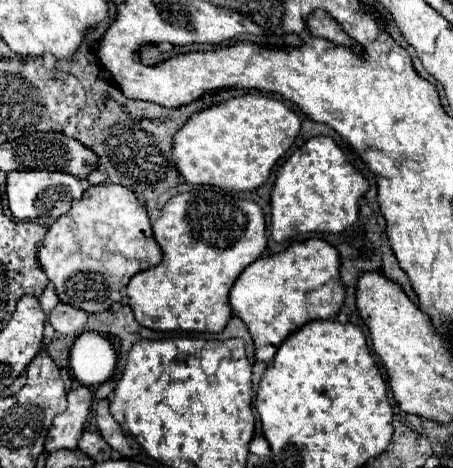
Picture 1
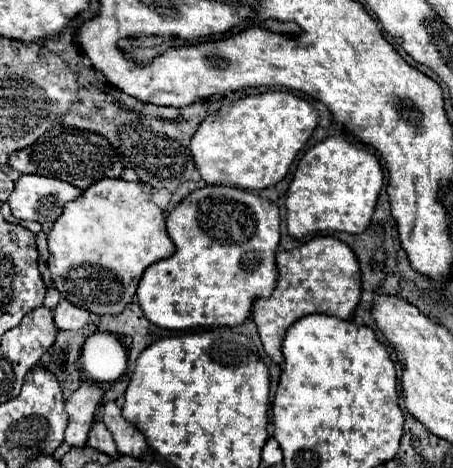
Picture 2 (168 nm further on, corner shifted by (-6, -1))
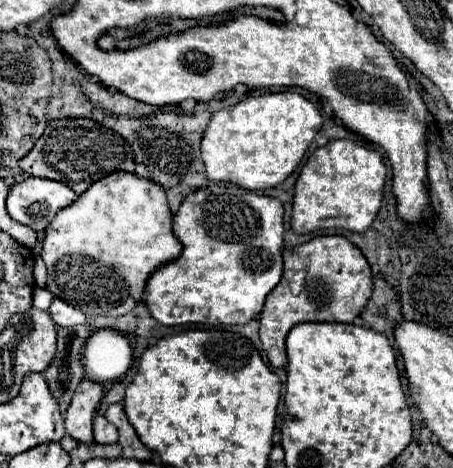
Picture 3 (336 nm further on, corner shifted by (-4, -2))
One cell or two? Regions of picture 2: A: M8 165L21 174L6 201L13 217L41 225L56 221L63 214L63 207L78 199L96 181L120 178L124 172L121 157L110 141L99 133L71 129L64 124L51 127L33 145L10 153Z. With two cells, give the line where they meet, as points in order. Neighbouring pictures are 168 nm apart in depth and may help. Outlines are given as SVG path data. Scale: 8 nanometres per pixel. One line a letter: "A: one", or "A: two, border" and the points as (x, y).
A: two, border (21, 174), (33, 173), (53, 176), (70, 182), (82, 191)

